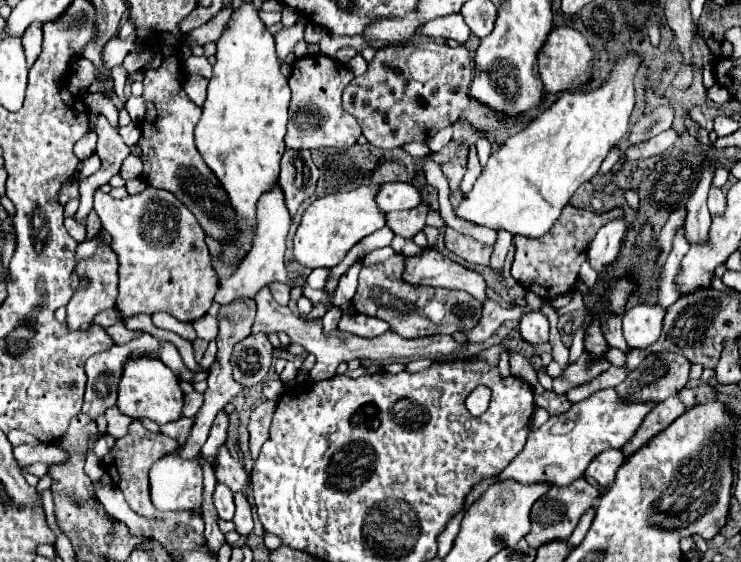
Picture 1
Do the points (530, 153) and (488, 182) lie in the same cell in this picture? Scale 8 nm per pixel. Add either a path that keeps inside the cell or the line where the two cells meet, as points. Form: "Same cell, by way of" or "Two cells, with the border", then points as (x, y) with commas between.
Same cell, by way of (511, 170)

